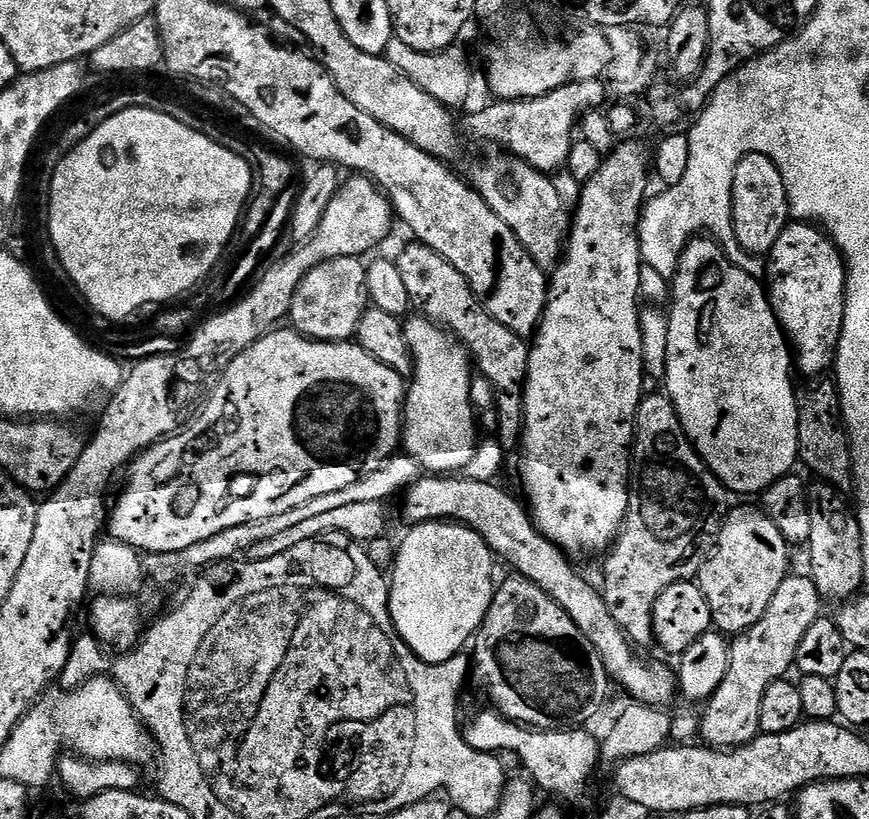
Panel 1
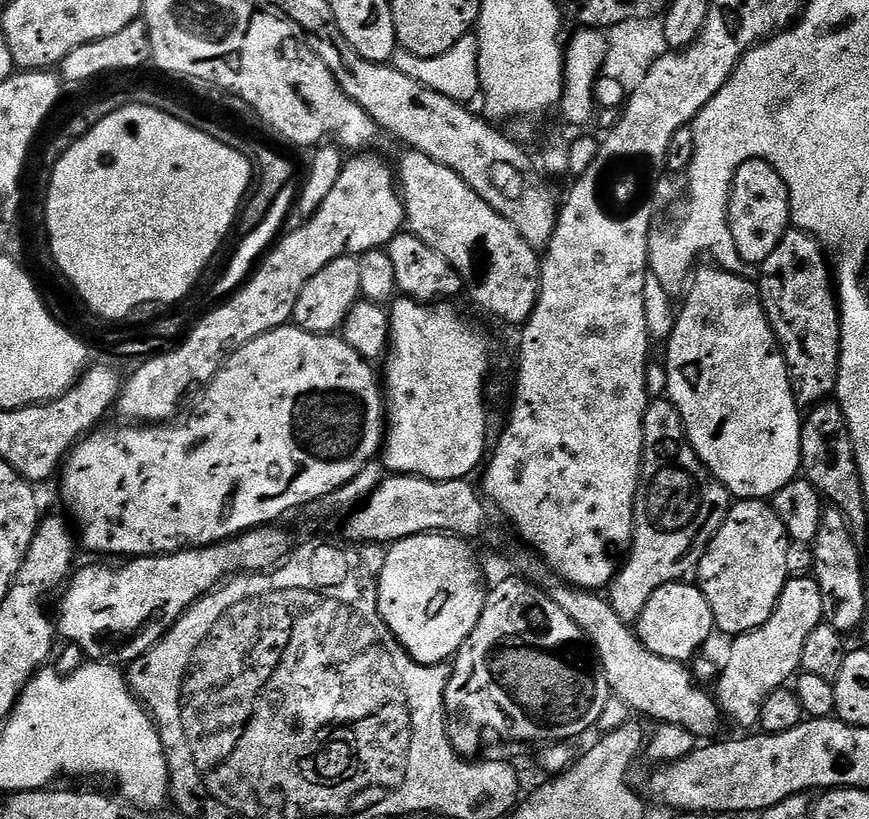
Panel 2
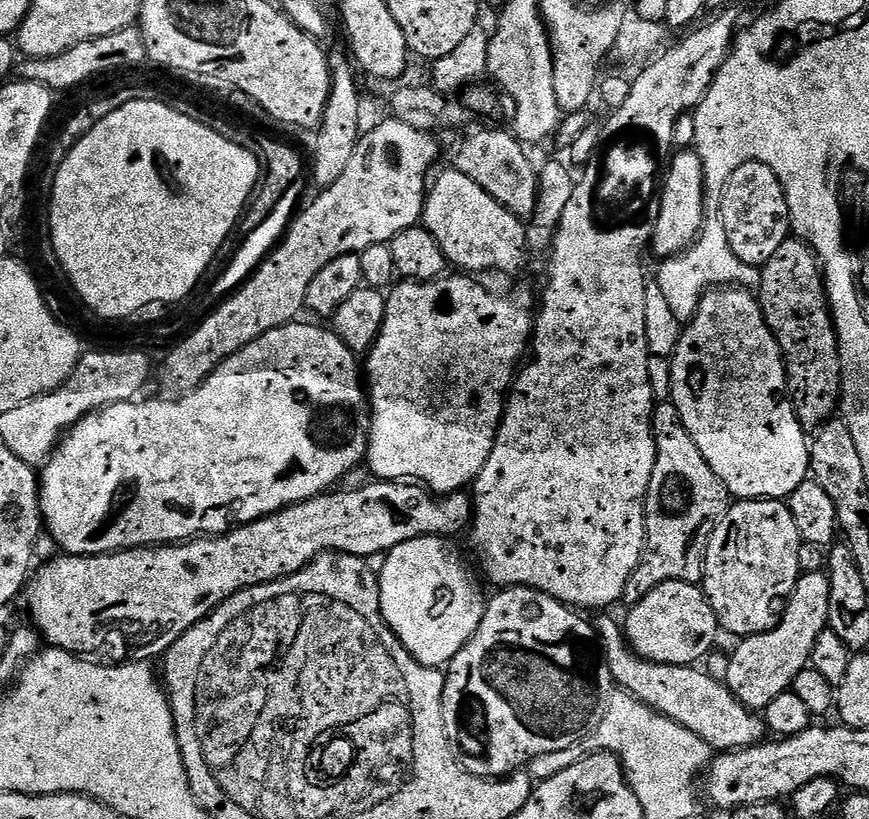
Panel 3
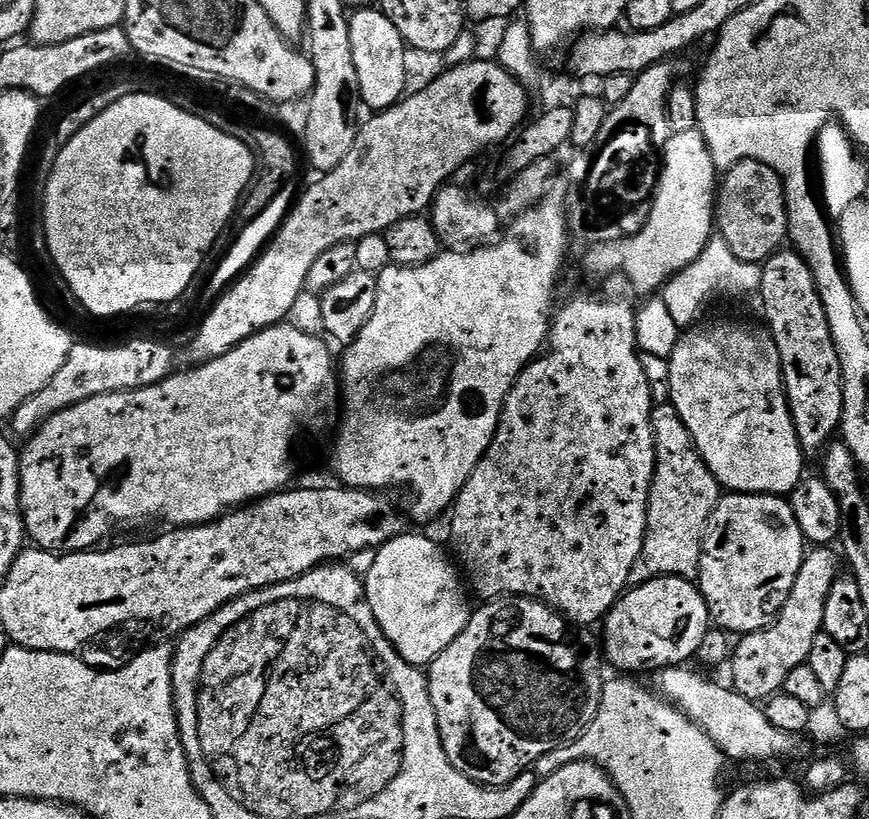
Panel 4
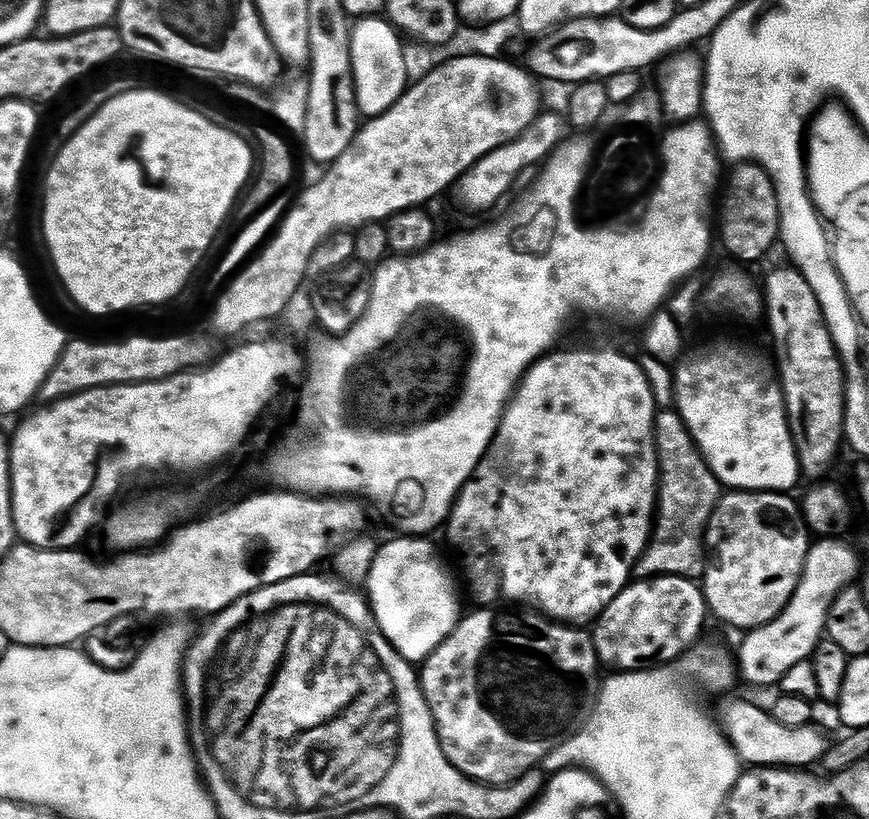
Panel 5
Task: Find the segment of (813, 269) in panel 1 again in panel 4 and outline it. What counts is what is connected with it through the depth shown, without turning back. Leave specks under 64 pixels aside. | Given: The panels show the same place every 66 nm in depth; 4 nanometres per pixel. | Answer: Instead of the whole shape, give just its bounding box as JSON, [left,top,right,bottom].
[758,250,844,454]

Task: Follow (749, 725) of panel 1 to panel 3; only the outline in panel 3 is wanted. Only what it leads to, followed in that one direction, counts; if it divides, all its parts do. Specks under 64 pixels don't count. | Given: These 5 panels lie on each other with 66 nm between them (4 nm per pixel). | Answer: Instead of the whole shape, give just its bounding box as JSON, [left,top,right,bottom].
[728,571,830,710]

